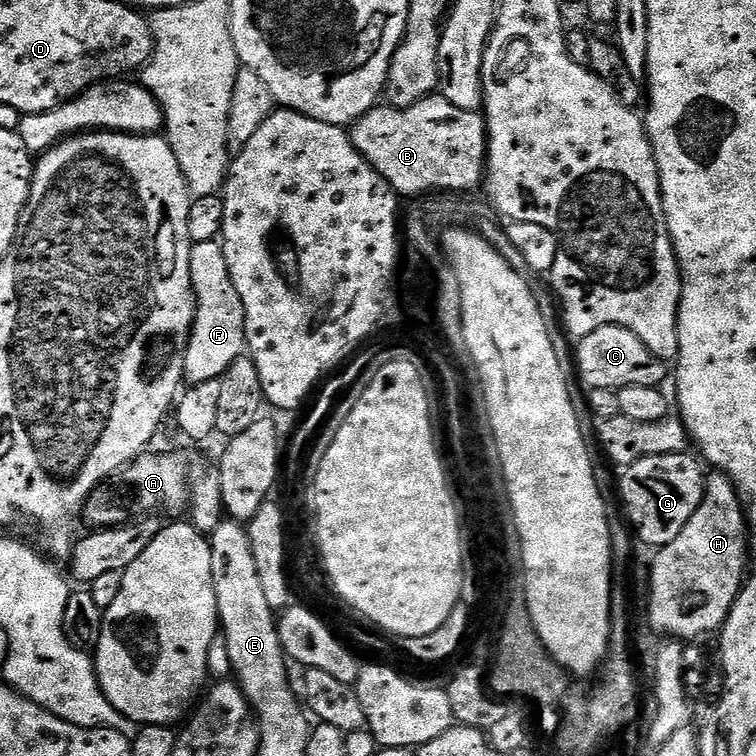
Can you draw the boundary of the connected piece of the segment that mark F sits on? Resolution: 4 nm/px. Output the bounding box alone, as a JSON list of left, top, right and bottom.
[184,240,245,385]

